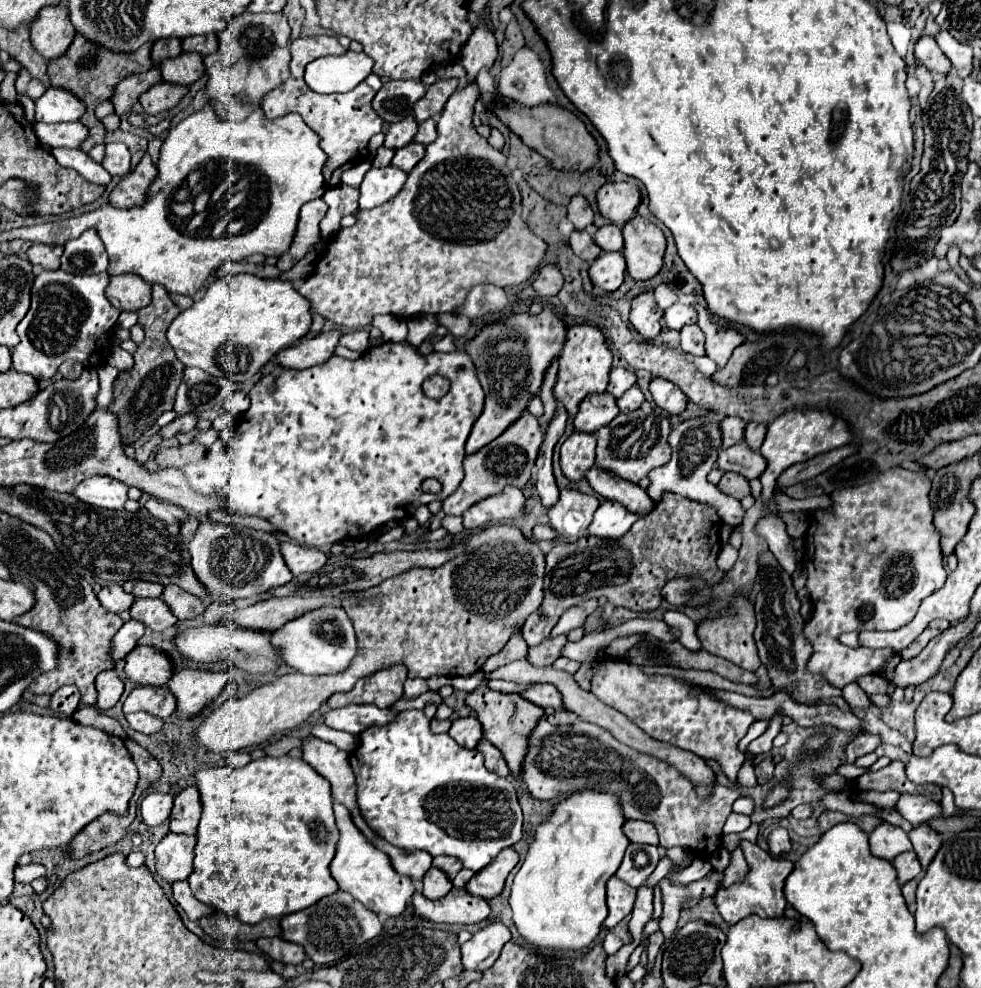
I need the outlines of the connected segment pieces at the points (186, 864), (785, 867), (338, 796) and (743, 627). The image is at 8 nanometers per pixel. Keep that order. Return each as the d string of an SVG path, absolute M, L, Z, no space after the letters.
M174 832L164 836L156 846L156 872L170 884L186 880L192 874L194 844L194 836Z
M742 842L740 848L744 850L746 862L748 862L748 876L744 876L740 882L728 886L728 888L720 888L714 896L714 904L718 914L722 916L722 920L726 924L736 924L746 916L758 914L760 918L780 918L786 910L786 900L784 900L784 880L788 878L788 872L792 872L794 864L786 862L784 858L774 858L768 852L760 850L756 844L752 842Z
M306 736L302 738L302 760L308 762L320 776L324 776L328 782L330 782L330 788L332 788L332 798L342 802L350 814L352 814L352 820L354 824L360 828L360 832L364 832L366 838L378 838L376 832L372 832L366 824L364 824L364 818L360 816L360 808L356 808L356 790L354 790L354 776L352 776L352 770L350 770L350 764L348 764L348 752L342 752L338 750L334 744L328 744L328 742L322 742L314 736Z
M738 598L734 608L732 608L732 616L724 616L724 618L718 618L718 620L712 620L712 622L702 622L698 626L698 638L700 638L702 648L708 650L710 654L726 658L726 660L738 664L740 668L756 672L758 666L760 666L760 658L758 658L758 652L756 652L754 638L752 638L754 628L756 628L756 620L754 620L752 602L748 602L746 598Z

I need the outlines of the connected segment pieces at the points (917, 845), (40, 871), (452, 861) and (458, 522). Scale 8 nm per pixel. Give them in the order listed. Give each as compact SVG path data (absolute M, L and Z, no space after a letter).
M920 824L908 832L908 838L914 846L914 852L918 854L922 870L926 870L928 864L932 862L932 858L936 856L940 844L944 842L944 836L938 834L936 830L932 830L928 824Z
M36 862L14 868L14 880L16 882L32 882L44 874L46 874L46 868L42 864L36 864Z
M438 856L438 858L434 858L434 860L432 860L432 866L440 868L440 870L448 876L448 880L450 880L450 882L452 882L452 880L454 880L454 876L462 870L460 860L456 860L456 858L452 858L452 856Z
M444 516L442 520L442 528L448 530L448 534L460 534L464 530L462 526L462 518L460 516Z

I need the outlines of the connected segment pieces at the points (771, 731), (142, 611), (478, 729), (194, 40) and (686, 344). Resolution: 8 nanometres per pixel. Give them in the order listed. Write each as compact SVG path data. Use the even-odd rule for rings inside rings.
M776 714L776 716L770 720L768 730L766 730L762 736L758 736L754 742L750 742L748 750L750 750L754 756L758 756L758 754L768 754L768 752L772 750L772 740L774 740L774 738L778 736L778 732L780 732L780 726L782 726L782 714Z
M136 598L130 608L130 616L156 632L162 632L178 622L162 598Z
M456 718L452 722L452 728L448 732L460 746L464 748L476 748L476 744L482 740L482 724L474 718Z
M206 34L206 36L188 36L182 40L184 52L198 52L202 56L208 56L216 52L218 48L218 36L216 34Z
M692 324L680 330L682 334L682 350L692 356L704 356L704 332Z

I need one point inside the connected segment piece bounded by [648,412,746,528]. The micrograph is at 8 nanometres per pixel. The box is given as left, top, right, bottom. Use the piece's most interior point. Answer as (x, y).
(696, 443)

